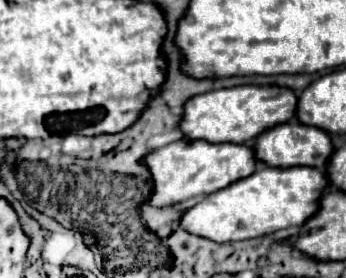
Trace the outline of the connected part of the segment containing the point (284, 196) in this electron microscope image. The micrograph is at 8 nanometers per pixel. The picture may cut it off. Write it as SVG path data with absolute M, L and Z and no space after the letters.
M260 163L254 175L208 195L202 203L188 209L182 217L182 227L216 243L268 236L286 227L302 227L312 219L316 207L320 207L320 195L324 195L326 189L328 179L324 179L324 171L316 167L280 169Z

